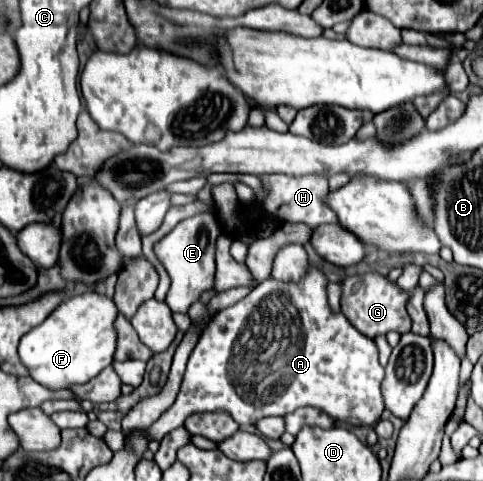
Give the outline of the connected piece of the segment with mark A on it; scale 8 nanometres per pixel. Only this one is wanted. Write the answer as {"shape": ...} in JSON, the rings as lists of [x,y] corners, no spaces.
{"shape":[[[311,265],[297,283],[271,277],[271,285],[257,285],[245,299],[219,311],[205,327],[189,357],[175,405],[149,427],[147,439],[161,441],[163,435],[183,427],[189,415],[213,411],[227,411],[239,425],[247,425],[269,415],[287,415],[297,407],[313,405],[347,425],[359,427],[377,423],[385,411],[381,395],[385,371],[379,365],[375,341],[361,335],[341,311],[335,313],[329,307],[327,283],[327,275]]]}

